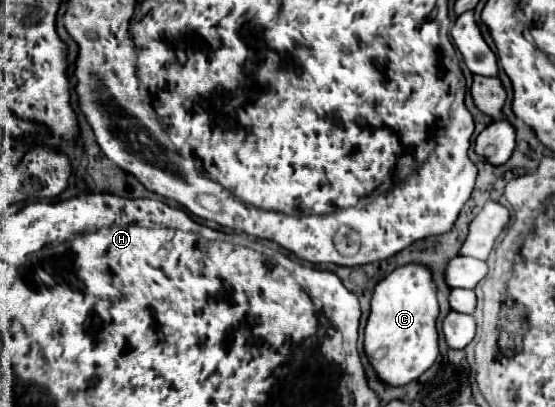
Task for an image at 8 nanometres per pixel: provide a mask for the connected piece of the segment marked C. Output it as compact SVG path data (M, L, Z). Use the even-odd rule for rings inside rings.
M411 262L395 268L389 276L385 276L373 292L371 298L371 314L365 326L365 352L379 374L379 378L391 386L403 386L415 378L419 378L425 370L429 370L439 356L439 334L437 334L437 284L433 280L431 268L427 264Z

